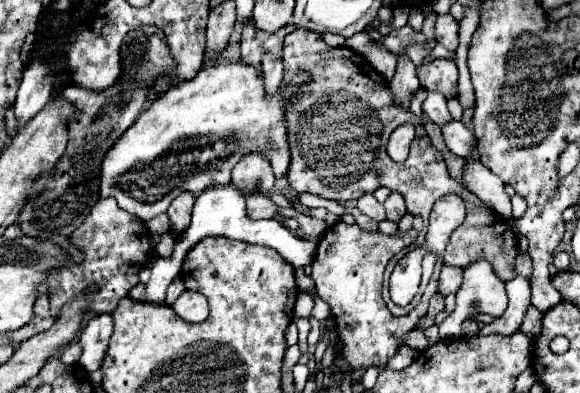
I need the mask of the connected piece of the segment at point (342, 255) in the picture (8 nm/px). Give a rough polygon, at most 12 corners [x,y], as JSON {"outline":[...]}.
{"outline":[[344,221],[318,241],[316,293],[354,377],[384,367],[426,307],[394,317],[386,263],[416,231]]}

